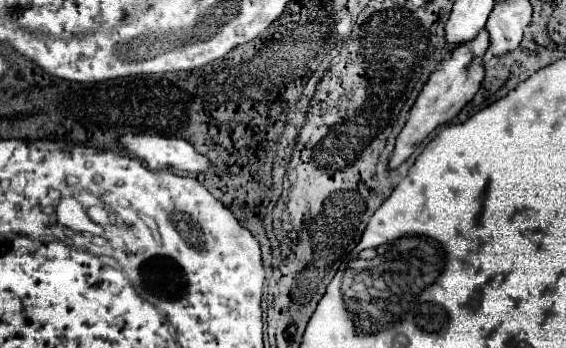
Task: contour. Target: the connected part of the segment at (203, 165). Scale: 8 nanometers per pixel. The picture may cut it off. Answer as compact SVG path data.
M129 133L119 137L119 145L143 159L149 169L179 169L195 175L211 167L211 161L205 155L201 155L189 141L177 137Z

